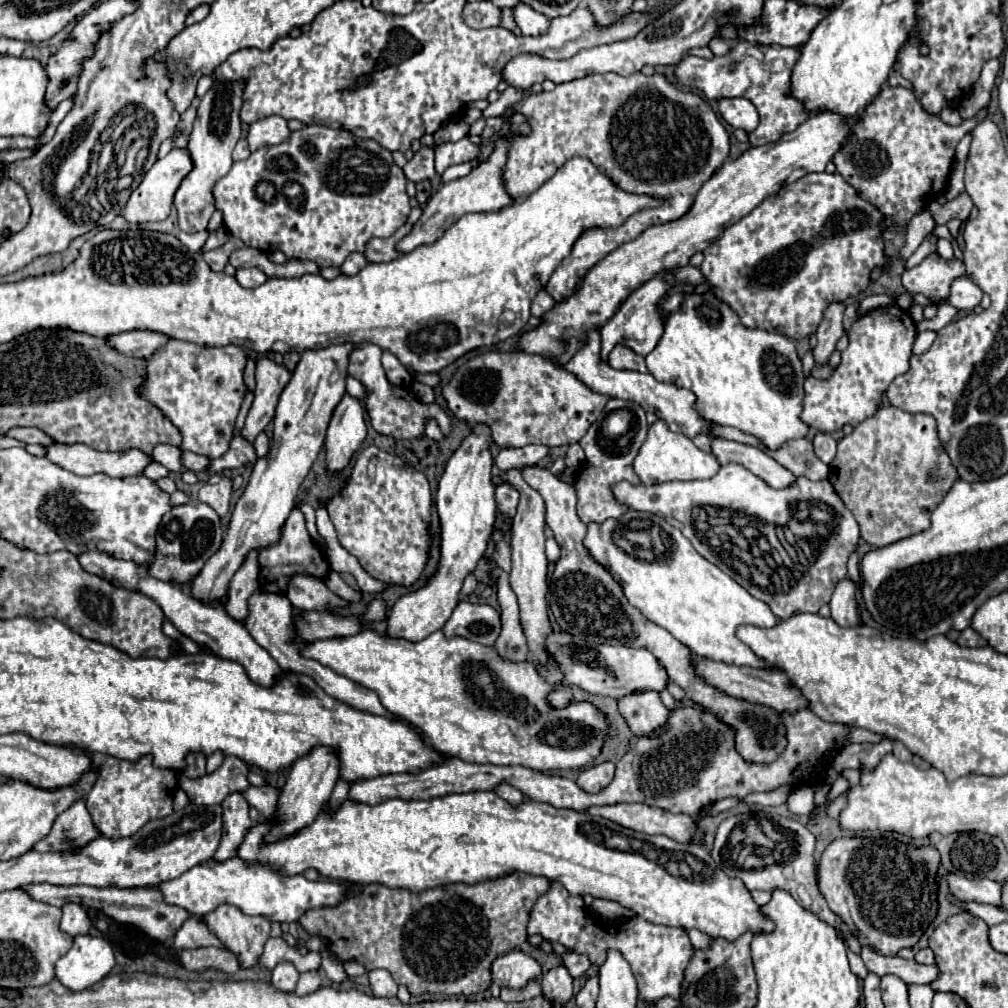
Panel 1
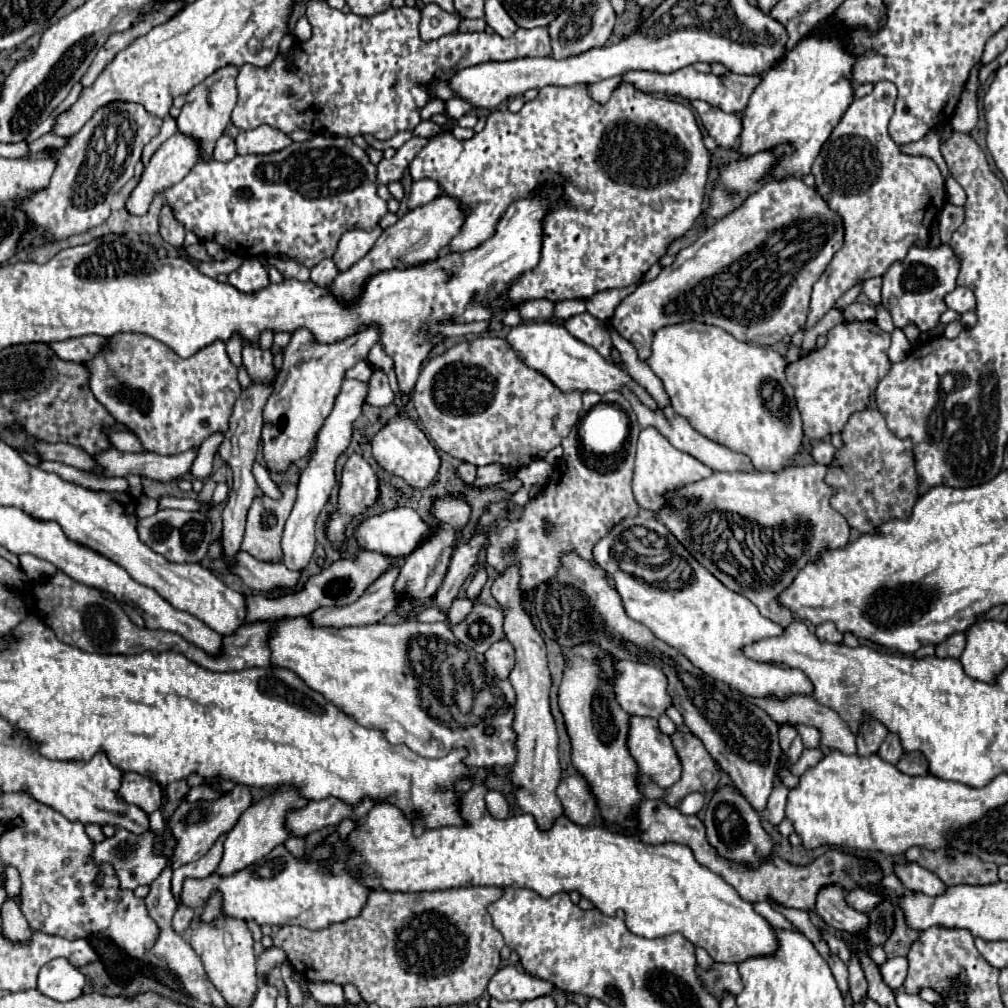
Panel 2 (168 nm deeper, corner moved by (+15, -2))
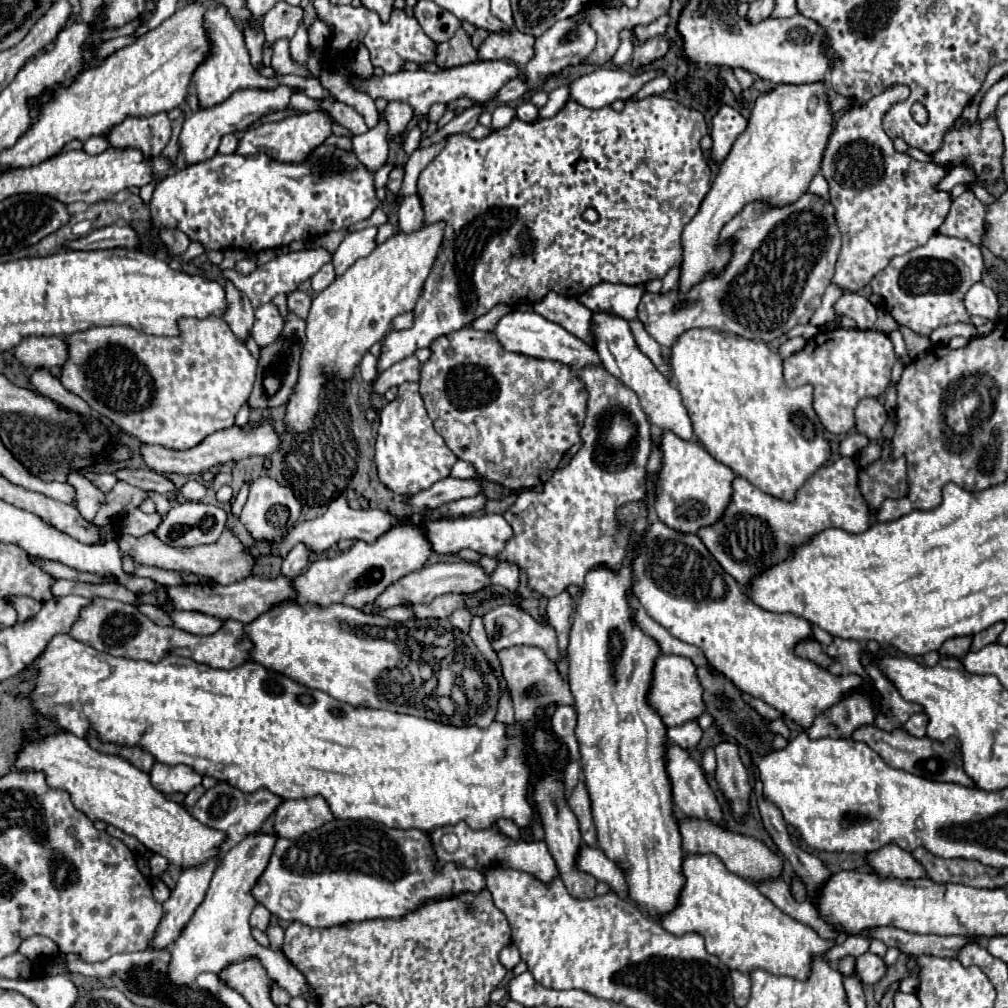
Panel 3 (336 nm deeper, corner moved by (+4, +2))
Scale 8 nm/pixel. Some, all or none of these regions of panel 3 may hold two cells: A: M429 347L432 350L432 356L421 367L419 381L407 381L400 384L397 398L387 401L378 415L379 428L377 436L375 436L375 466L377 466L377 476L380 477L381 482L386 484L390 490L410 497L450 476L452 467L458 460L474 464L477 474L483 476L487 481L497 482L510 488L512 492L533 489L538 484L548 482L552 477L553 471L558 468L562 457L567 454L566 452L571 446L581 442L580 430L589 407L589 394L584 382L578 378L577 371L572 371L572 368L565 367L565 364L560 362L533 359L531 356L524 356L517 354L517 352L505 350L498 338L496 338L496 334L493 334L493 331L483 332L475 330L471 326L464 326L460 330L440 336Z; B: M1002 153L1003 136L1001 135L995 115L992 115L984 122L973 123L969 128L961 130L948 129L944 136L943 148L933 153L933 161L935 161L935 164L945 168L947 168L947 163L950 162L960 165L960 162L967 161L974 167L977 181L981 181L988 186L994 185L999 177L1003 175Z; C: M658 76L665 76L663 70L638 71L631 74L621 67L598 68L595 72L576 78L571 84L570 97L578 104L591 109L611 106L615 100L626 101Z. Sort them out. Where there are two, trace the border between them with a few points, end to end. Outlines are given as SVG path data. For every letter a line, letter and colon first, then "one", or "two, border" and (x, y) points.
A: two, border (419, 381), (418, 393), (435, 431), (459, 459)
B: one
C: one

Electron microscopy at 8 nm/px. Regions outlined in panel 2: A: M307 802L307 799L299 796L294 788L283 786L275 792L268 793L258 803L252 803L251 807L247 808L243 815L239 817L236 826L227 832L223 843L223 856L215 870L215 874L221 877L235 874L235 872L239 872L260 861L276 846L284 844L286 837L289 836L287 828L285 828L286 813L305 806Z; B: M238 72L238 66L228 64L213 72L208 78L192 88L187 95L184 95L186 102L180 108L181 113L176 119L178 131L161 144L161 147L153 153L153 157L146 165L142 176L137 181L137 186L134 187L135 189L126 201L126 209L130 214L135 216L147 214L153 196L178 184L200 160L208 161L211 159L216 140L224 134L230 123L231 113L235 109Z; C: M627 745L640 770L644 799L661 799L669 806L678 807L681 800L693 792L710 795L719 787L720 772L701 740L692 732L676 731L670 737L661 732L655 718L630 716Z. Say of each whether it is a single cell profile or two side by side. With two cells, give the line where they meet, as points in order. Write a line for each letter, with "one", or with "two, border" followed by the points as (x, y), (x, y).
A: one
B: two, border (178, 131), (180, 130), (185, 134), (191, 135), (197, 141), (202, 159)
C: two, border (672, 737), (672, 746), (681, 765), (680, 777), (663, 789), (648, 775), (640, 773)

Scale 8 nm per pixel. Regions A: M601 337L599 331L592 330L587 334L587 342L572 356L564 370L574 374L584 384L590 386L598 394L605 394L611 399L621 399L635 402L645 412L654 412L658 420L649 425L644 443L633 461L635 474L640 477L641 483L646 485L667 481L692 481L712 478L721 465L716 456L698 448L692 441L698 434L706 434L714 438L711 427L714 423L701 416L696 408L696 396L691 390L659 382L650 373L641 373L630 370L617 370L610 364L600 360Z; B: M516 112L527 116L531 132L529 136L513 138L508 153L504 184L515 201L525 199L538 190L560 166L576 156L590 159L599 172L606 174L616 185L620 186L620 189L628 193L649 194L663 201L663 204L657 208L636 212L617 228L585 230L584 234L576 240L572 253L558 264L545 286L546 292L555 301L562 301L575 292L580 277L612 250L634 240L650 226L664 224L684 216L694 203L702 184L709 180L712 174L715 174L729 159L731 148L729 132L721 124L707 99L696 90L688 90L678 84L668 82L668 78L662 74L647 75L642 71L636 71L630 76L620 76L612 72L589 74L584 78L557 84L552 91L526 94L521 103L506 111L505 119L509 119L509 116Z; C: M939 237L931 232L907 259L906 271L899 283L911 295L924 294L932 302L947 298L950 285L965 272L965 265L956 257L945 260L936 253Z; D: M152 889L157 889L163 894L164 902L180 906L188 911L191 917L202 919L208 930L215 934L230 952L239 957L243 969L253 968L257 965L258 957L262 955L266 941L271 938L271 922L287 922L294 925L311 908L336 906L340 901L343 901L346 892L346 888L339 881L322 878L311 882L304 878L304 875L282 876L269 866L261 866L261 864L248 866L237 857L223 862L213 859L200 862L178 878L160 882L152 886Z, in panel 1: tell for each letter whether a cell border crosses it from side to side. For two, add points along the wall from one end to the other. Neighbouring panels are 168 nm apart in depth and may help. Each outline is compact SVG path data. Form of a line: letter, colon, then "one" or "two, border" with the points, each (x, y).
A: two, border (658, 419), (661, 418), (673, 431), (683, 433), (691, 439)
B: one
C: two, border (935, 253), (930, 253), (922, 261), (906, 269)
D: two, border (200, 918), (219, 905), (231, 904), (246, 914), (264, 915), (271, 921)

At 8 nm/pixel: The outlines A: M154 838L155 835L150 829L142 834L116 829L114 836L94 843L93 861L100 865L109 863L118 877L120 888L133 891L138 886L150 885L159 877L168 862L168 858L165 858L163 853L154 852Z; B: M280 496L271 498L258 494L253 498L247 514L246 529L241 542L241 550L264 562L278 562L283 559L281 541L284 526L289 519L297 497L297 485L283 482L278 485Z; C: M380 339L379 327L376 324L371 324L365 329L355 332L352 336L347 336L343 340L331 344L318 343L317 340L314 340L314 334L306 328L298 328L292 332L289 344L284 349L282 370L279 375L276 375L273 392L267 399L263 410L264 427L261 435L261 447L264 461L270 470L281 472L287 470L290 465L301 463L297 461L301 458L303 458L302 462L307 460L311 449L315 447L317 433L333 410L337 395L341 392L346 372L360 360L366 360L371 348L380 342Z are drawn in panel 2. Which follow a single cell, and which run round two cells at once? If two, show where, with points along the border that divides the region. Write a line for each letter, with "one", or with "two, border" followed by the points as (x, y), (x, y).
A: one
B: one
C: one

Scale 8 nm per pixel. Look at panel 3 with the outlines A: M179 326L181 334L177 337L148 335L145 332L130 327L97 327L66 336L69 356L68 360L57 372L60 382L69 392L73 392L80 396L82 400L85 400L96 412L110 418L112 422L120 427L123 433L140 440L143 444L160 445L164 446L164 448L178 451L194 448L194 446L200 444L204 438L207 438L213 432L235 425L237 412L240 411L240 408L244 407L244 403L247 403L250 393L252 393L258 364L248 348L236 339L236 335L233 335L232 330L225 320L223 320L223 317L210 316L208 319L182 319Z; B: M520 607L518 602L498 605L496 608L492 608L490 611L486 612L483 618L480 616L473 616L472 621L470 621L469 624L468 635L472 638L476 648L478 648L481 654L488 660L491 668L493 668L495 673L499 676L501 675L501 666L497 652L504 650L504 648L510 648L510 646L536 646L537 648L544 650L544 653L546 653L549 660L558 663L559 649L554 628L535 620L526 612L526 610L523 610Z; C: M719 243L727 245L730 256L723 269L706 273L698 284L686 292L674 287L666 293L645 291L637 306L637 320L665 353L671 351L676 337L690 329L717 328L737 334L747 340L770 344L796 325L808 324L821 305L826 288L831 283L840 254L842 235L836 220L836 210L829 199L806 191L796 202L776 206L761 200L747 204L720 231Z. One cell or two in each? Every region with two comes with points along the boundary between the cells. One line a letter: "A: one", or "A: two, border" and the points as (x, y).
A: one
B: two, border (483, 618), (482, 623), (488, 643), (496, 652)
C: one

